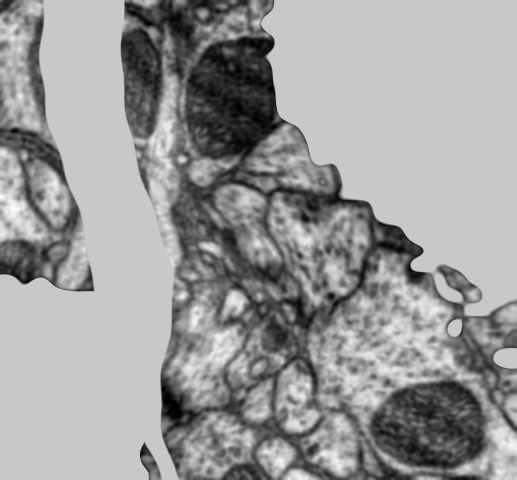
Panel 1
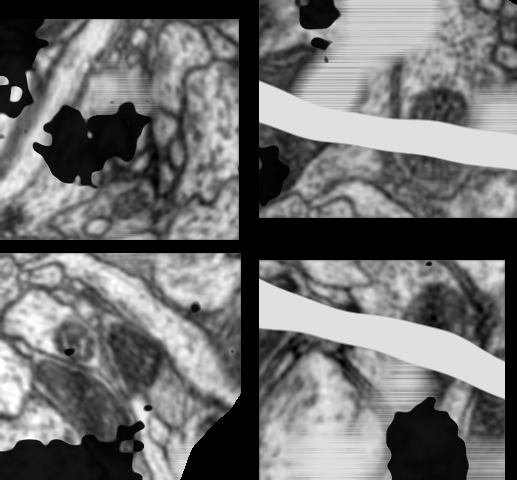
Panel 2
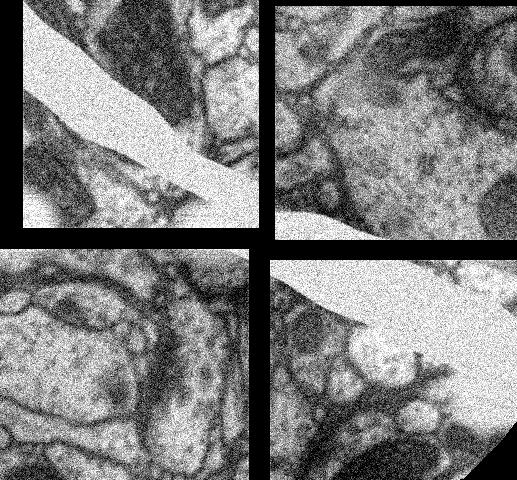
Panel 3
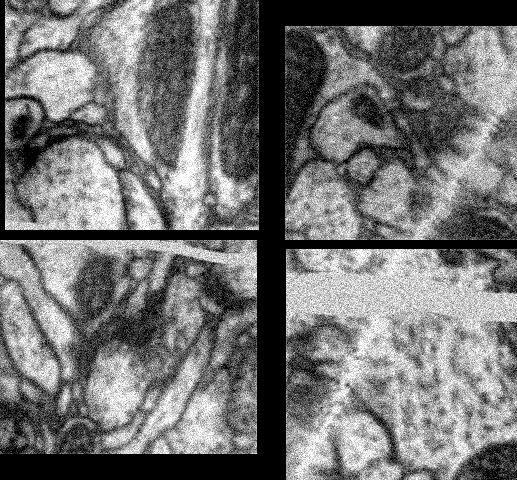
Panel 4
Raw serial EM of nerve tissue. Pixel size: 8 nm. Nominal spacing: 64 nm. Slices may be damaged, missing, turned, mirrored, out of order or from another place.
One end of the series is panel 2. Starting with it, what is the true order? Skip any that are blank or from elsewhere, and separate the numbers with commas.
2, 1, 4, 3

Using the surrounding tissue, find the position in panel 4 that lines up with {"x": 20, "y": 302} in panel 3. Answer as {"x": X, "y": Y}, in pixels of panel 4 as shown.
{"x": 112, "y": 160}

